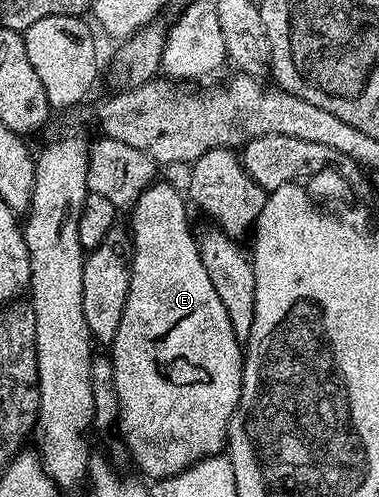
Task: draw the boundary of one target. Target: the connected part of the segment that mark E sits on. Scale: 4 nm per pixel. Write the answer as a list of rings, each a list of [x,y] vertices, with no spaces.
[[[156,181],[141,193],[141,197],[130,208],[131,243],[135,246],[135,256],[131,262],[131,280],[129,281],[129,297],[125,301],[125,313],[121,313],[121,325],[117,325],[117,337],[109,344],[111,364],[115,370],[117,381],[117,401],[119,402],[119,422],[117,431],[123,434],[123,443],[131,454],[131,459],[151,478],[151,481],[169,479],[172,475],[179,475],[182,471],[192,467],[200,459],[218,455],[227,445],[227,427],[235,410],[239,408],[241,385],[243,384],[244,348],[241,341],[233,333],[233,325],[229,325],[229,313],[225,313],[225,305],[221,305],[221,297],[217,297],[217,289],[213,289],[213,281],[209,281],[209,273],[205,273],[205,265],[201,265],[198,238],[191,235],[191,223],[187,220],[185,195],[171,183]]]

